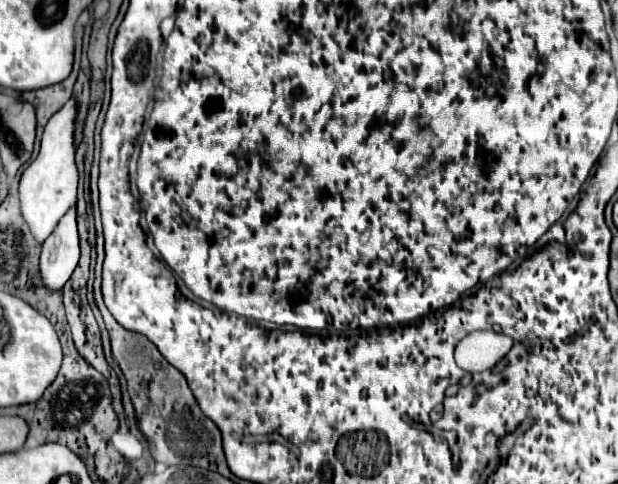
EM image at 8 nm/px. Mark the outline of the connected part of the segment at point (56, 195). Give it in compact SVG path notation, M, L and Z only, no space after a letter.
M67 101L45 125L41 139L41 151L37 159L23 171L19 181L19 203L21 217L31 229L31 235L37 245L55 231L57 223L77 203L77 167L75 167L75 145L73 145L73 119L75 119L75 101Z

